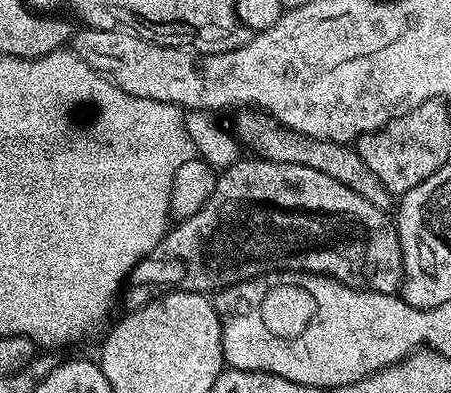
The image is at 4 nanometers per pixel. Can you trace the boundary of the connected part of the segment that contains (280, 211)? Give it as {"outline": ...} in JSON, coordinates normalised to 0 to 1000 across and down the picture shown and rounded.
{"outline":[[[530,405],[519,420],[492,433],[490,445],[479,448],[477,473],[455,506],[448,527],[428,547],[404,555],[395,567],[381,570],[368,598],[295,679],[295,690],[284,700],[277,718],[277,756],[290,774],[293,789],[310,786],[359,756],[364,746],[446,746],[452,751],[475,748],[479,740],[501,735],[508,725],[523,725],[537,715],[550,715],[563,705],[574,705],[583,695],[608,695],[612,690],[643,690],[647,695],[712,695],[718,705],[736,705],[741,715],[765,720],[785,735],[816,735],[829,746],[874,746],[887,743],[894,712],[894,651],[889,649],[889,618],[876,593],[876,575],[863,560],[860,545],[840,532],[827,517],[800,506],[792,486],[774,486],[747,455],[729,455],[729,445],[712,445],[712,435],[694,435],[694,425],[661,422],[659,415],[614,415],[612,410],[588,410],[581,405],[557,405],[565,410],[543,410]]]}

